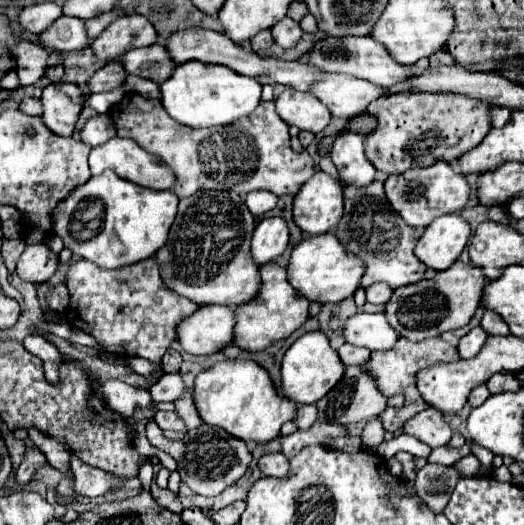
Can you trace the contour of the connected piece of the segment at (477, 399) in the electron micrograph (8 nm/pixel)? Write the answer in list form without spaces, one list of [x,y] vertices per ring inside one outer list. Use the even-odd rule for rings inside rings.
[[[478,385],[476,389],[472,389],[472,393],[470,393],[470,397],[468,397],[468,403],[470,403],[472,407],[478,407],[478,405],[482,405],[488,397],[490,397],[488,387],[486,387],[486,385]]]

